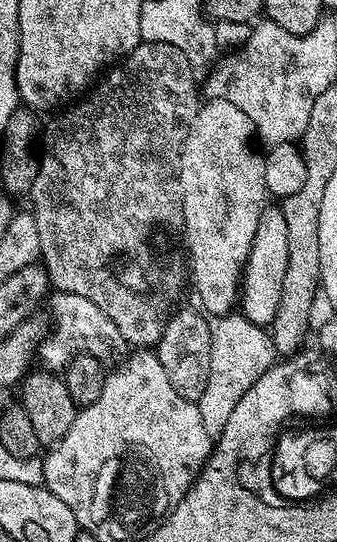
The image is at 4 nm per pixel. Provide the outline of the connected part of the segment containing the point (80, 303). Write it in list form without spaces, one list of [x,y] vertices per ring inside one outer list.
[[[53,293],[50,298],[52,302],[52,326],[45,333],[40,342],[38,351],[38,362],[45,370],[63,372],[79,354],[94,356],[99,362],[105,364],[116,364],[125,357],[126,343],[122,332],[114,328],[114,320],[98,308],[98,304],[86,300],[86,296],[74,296],[73,294]]]

